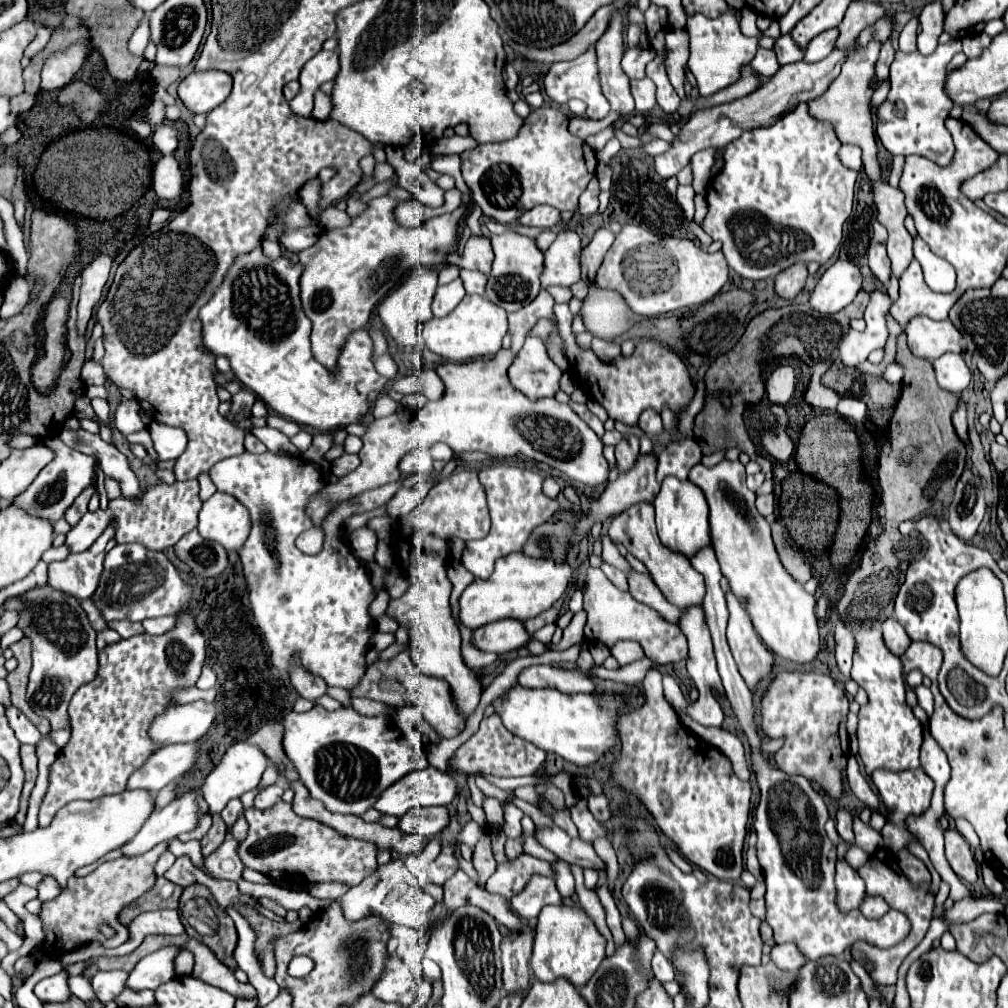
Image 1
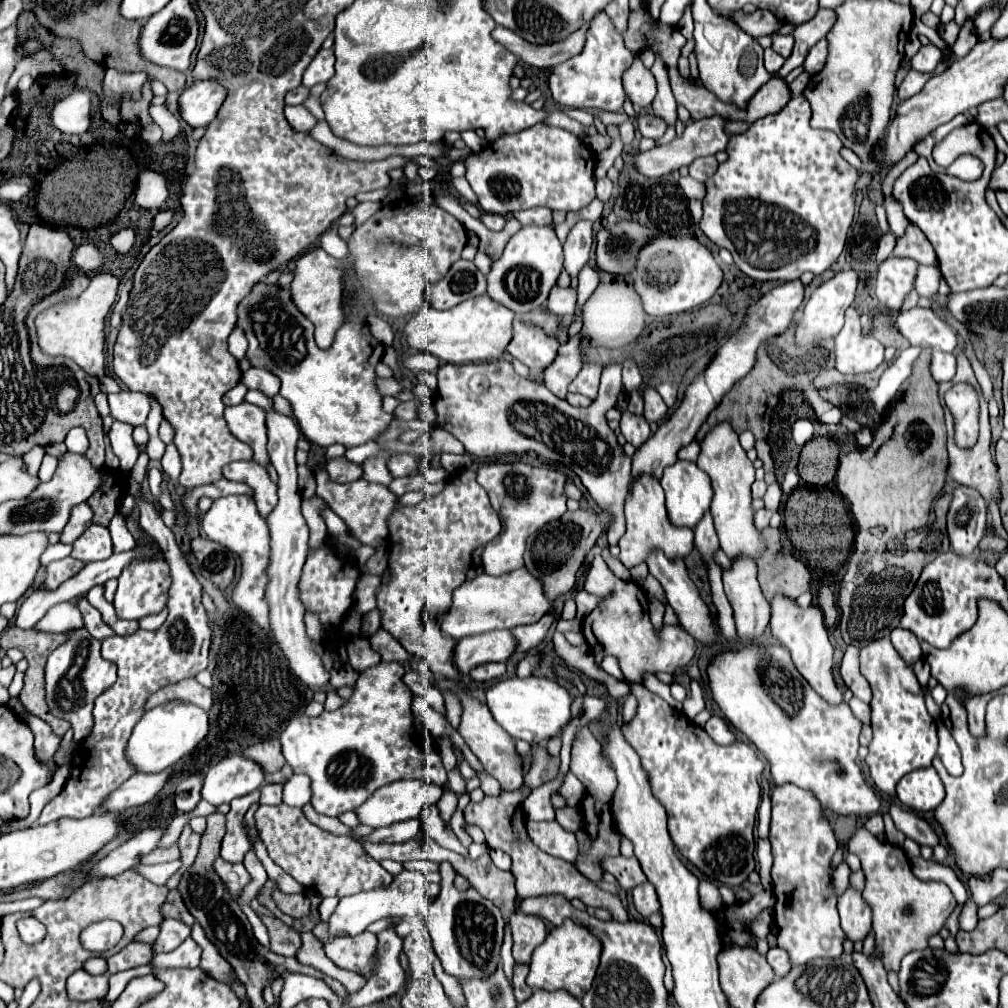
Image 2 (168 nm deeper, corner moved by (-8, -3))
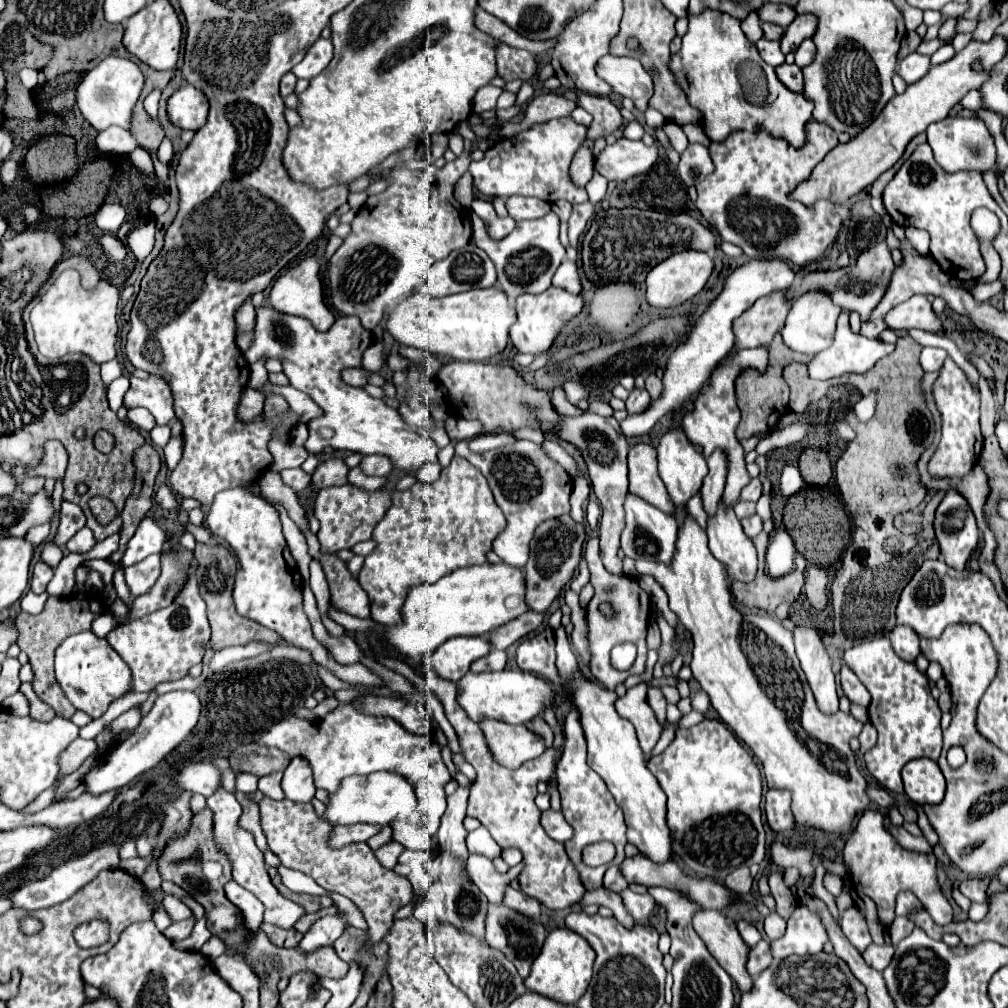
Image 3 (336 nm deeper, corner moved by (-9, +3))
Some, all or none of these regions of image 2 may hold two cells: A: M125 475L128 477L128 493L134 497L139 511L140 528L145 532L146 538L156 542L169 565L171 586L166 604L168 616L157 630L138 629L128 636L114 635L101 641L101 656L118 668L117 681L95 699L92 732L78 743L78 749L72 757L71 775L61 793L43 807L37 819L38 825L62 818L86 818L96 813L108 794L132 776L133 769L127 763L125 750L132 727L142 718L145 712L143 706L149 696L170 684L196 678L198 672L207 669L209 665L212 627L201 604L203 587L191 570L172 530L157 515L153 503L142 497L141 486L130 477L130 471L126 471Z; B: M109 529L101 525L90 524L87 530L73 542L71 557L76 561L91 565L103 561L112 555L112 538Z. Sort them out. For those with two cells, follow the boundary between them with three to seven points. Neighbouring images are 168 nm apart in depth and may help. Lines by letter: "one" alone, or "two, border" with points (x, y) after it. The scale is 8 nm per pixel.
A: one
B: one

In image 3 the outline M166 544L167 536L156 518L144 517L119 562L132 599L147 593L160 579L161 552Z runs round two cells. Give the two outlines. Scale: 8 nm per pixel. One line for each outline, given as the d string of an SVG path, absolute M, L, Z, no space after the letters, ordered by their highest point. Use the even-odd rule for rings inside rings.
M144 517L134 536L128 541L120 564L122 568L129 568L151 554L161 554L167 544L165 531L156 523L156 518Z
M151 554L144 560L125 568L125 582L130 589L131 598L135 599L152 589L152 585L160 579L161 554Z

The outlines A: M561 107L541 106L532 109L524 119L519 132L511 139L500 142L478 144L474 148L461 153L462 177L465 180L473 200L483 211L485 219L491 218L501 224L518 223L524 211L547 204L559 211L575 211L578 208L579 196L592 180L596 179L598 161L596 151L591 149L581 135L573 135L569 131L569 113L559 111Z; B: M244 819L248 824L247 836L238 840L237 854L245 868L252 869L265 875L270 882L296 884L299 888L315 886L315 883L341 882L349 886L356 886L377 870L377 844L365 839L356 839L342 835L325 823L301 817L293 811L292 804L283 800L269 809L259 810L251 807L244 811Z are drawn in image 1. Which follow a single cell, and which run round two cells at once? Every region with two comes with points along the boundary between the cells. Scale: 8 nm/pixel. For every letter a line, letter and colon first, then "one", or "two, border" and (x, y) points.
A: one
B: one

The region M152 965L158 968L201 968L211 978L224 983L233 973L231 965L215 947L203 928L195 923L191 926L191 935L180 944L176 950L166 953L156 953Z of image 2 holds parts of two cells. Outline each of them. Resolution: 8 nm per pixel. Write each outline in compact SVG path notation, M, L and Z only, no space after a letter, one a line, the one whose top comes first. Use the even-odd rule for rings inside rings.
M198 923L191 926L190 937L194 938L199 947L202 948L198 967L209 974L211 978L224 983L225 979L233 973L229 962L219 954L219 949L207 939L207 935Z
M186 938L176 950L156 953L152 965L158 968L197 968L200 963L202 948L194 938Z

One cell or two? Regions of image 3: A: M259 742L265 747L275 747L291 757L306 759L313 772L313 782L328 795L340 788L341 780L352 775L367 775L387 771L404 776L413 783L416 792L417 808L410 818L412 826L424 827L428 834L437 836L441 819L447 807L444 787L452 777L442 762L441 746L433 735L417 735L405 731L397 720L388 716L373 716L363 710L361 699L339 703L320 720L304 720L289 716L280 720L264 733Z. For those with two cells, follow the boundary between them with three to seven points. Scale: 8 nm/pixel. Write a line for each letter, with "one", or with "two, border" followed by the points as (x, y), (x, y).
A: one

